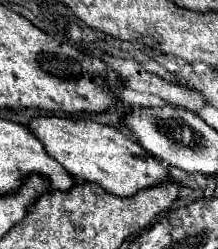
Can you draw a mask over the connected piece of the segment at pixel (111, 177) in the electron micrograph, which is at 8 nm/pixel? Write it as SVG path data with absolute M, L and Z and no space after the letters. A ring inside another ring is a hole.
M34 118L30 130L42 140L46 152L56 158L70 174L84 182L96 182L114 196L134 196L144 188L152 188L170 180L170 166L162 164L156 156L150 156L134 136L124 130L102 126L92 120L74 118Z

